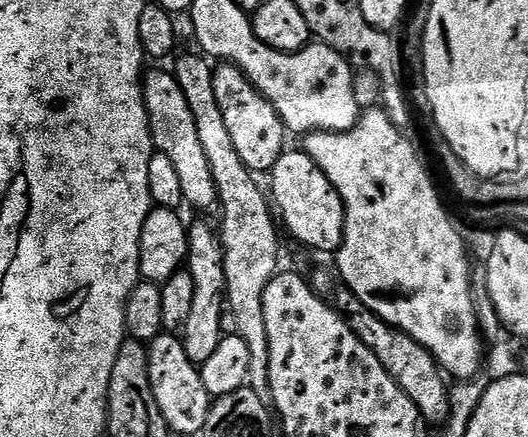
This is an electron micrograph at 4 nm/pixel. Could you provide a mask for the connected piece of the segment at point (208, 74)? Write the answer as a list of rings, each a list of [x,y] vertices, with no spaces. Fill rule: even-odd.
[[[200,53],[185,54],[178,60],[175,73],[179,88],[183,88],[183,96],[187,96],[187,104],[191,104],[191,116],[195,118],[195,129],[199,132],[207,164],[211,164],[211,176],[215,176],[221,214],[219,233],[225,250],[225,301],[228,317],[234,320],[236,334],[247,340],[251,356],[247,385],[253,389],[255,396],[259,396],[259,400],[269,404],[273,397],[269,391],[269,341],[267,324],[263,320],[263,292],[267,292],[267,284],[279,270],[277,257],[281,254],[281,242],[277,239],[278,223],[266,191],[264,194],[260,184],[253,179],[256,178],[254,171],[248,170],[243,160],[239,160],[239,152],[235,152],[235,143],[227,133],[227,123],[215,100],[214,67],[208,64]]]

